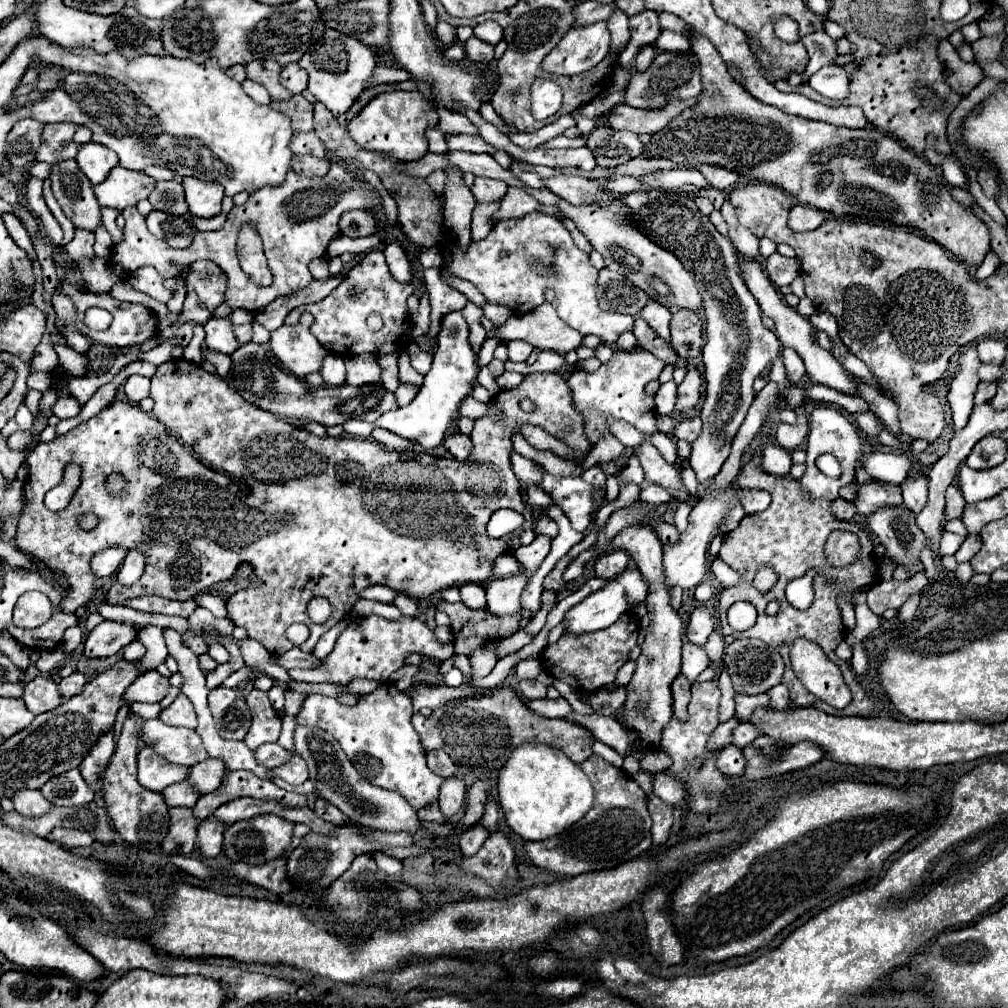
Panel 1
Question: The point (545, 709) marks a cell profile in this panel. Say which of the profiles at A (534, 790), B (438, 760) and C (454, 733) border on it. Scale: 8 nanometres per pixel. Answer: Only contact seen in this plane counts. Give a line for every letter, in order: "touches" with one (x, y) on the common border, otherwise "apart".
A: apart
B: apart
C: touches (541, 714)

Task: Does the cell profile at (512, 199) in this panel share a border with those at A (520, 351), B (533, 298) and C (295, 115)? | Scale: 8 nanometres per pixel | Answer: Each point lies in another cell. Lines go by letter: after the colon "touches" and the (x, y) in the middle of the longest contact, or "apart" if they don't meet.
A: apart
B: touches (514, 219)
C: apart

